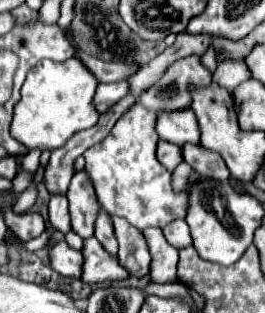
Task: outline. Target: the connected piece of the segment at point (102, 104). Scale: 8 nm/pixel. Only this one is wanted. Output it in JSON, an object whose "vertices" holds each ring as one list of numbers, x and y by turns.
{"vertices":[[115,81,115,83,101,83,97,87,97,93,93,97,93,103,99,113,105,113,111,105,121,101,121,97,129,95,129,83,127,81]]}

